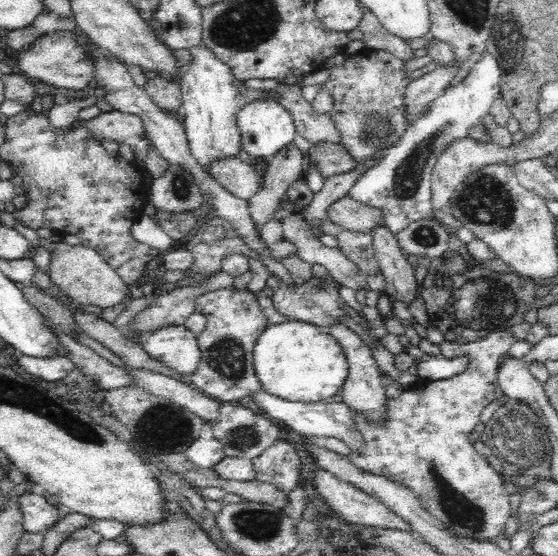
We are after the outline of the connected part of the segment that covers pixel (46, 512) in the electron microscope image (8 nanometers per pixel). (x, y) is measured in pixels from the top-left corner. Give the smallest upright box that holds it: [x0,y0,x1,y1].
[16,490,59,532]

